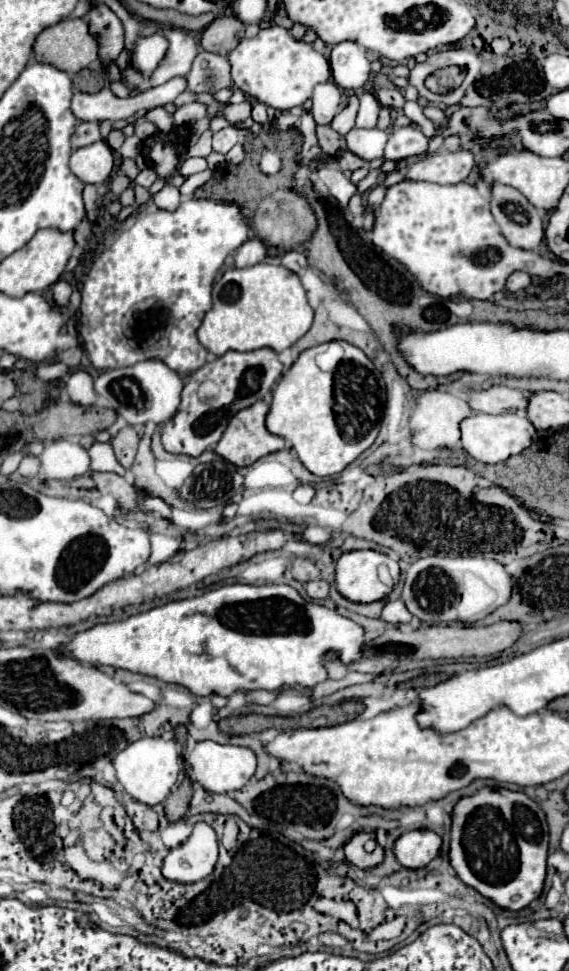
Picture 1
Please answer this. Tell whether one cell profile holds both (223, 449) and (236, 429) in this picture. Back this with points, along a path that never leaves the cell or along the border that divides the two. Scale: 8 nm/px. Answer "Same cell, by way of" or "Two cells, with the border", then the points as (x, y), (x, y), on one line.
Same cell, by way of (235, 442)

